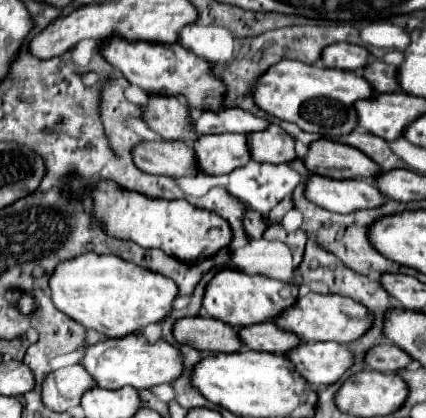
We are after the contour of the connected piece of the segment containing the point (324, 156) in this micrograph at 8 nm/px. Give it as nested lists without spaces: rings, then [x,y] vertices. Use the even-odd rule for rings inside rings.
[[[319,139],[311,143],[309,153],[305,155],[305,165],[313,175],[329,177],[329,179],[377,179],[377,173],[383,169],[365,157],[359,149],[351,145],[343,145],[331,139]]]

